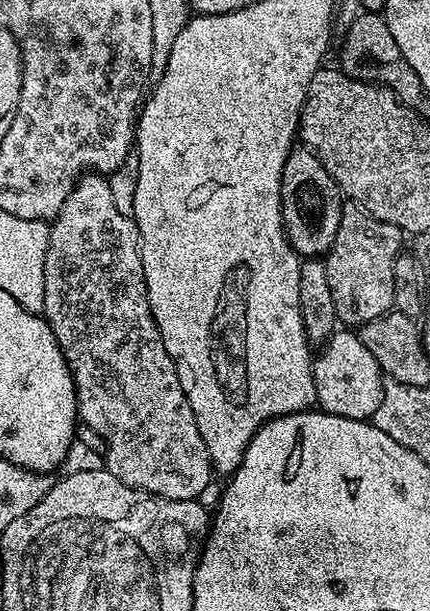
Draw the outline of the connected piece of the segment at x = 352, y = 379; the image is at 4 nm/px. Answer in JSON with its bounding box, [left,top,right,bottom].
[312,331,386,421]

